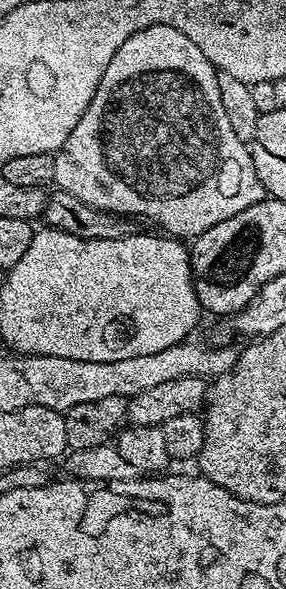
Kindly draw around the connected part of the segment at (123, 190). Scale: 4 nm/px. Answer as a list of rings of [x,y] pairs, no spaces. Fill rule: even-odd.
[[[152,24],[149,28],[138,30],[122,46],[118,46],[118,54],[110,58],[110,66],[106,66],[106,74],[102,74],[102,82],[98,90],[94,90],[94,98],[90,98],[90,106],[86,106],[86,114],[78,118],[78,126],[70,130],[70,138],[55,153],[54,181],[55,187],[62,192],[74,194],[74,198],[82,198],[86,206],[94,206],[100,212],[112,212],[115,216],[130,216],[139,218],[141,221],[149,220],[152,224],[157,224],[161,233],[172,238],[195,238],[210,226],[218,226],[226,218],[234,218],[238,210],[246,210],[246,206],[254,206],[254,202],[265,199],[266,193],[258,174],[254,170],[254,162],[249,145],[238,134],[234,134],[234,126],[230,126],[230,118],[226,118],[226,109],[222,107],[222,94],[218,94],[217,69],[202,54],[182,30],[174,30],[174,26],[162,26]]]

